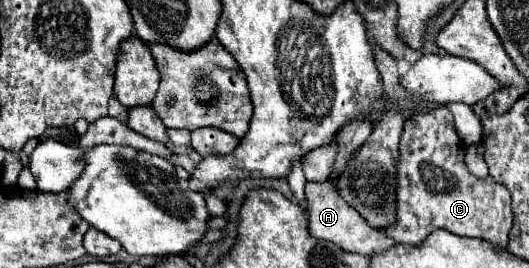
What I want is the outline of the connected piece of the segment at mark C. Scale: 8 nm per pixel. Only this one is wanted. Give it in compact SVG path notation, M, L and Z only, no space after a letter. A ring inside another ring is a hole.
M436 107L426 115L412 115L406 119L404 133L400 139L400 159L396 163L396 223L386 227L382 233L396 243L418 245L432 231L446 229L460 237L478 237L496 247L508 245L508 233L512 227L510 193L498 183L488 179L476 179L464 163L464 143L454 129L454 117L446 107Z

